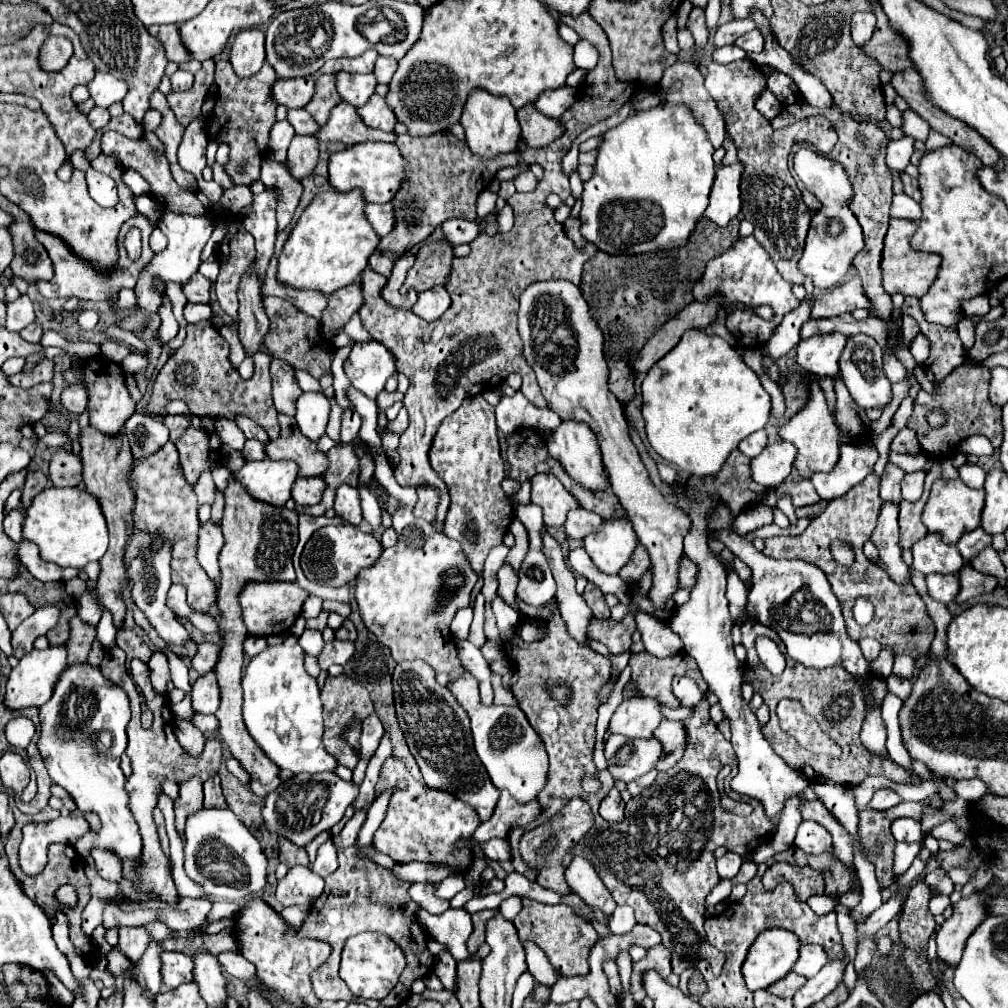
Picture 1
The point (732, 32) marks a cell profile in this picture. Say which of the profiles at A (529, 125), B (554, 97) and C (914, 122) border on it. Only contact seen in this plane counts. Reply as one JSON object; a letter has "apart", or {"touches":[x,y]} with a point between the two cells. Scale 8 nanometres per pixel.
{"A":"apart","B":"apart","C":"apart"}

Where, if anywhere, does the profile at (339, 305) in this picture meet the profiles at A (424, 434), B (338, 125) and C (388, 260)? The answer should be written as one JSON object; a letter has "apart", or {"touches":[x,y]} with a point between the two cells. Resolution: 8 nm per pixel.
{"A":{"touches":[363,294]},"B":"apart","C":"apart"}

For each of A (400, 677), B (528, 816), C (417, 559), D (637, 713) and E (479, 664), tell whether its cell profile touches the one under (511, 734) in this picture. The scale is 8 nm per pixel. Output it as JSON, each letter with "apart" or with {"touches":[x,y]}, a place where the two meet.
{"A":{"touches":[472,739]},"B":{"touches":[515,799]},"C":{"touches":[458,675]},"D":"apart","E":{"touches":[478,688]}}

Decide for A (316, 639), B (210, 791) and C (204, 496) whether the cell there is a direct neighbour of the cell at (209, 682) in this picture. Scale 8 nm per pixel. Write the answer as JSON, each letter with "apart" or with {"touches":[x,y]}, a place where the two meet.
{"A":"apart","B":"apart","C":"apart"}

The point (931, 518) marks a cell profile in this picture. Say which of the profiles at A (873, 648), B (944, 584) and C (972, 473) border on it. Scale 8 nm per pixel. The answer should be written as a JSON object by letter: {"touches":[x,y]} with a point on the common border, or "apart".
{"A":"apart","B":"apart","C":{"touches":[968,485]}}

